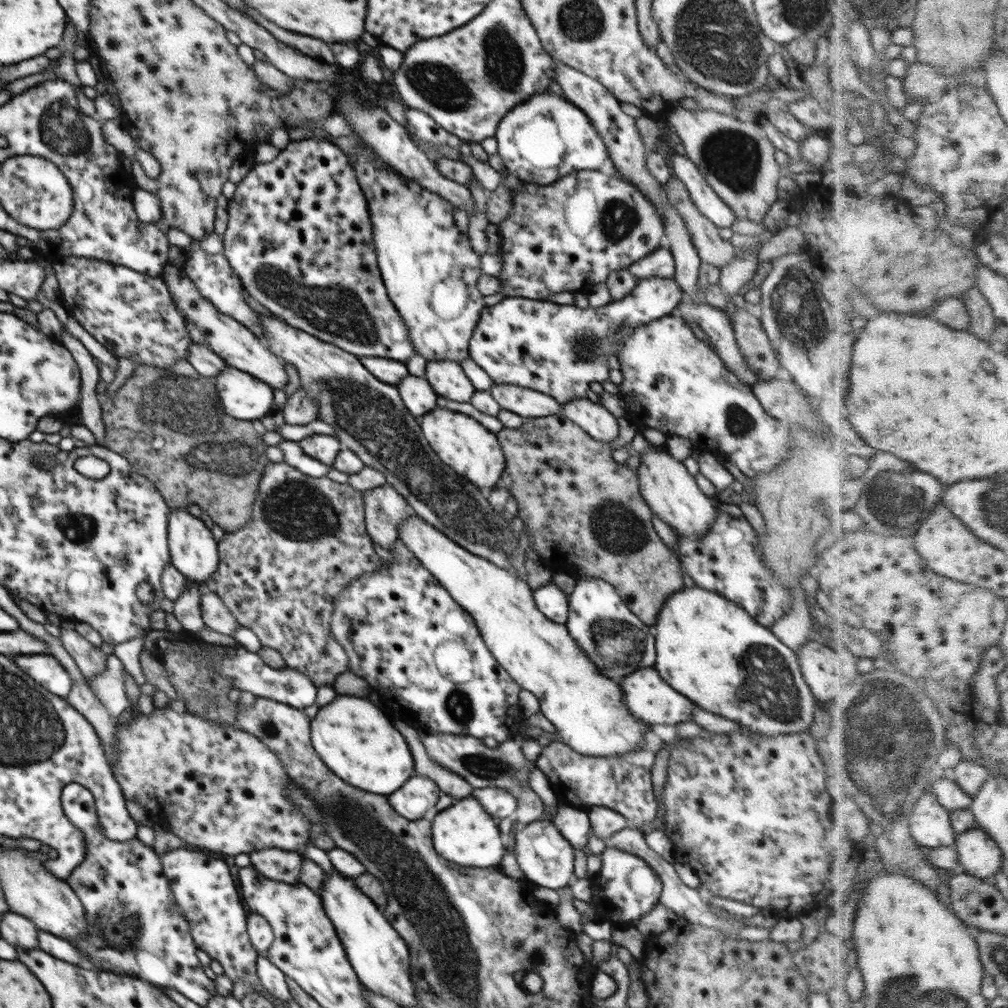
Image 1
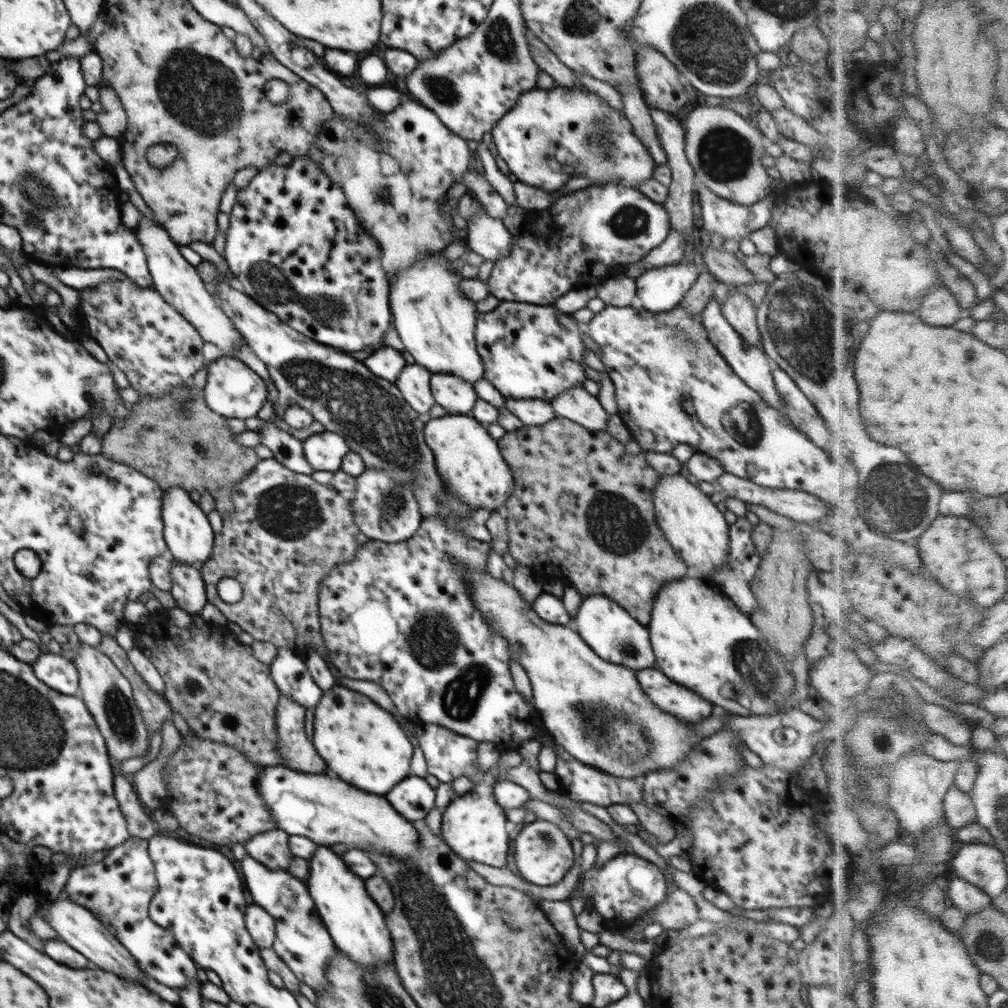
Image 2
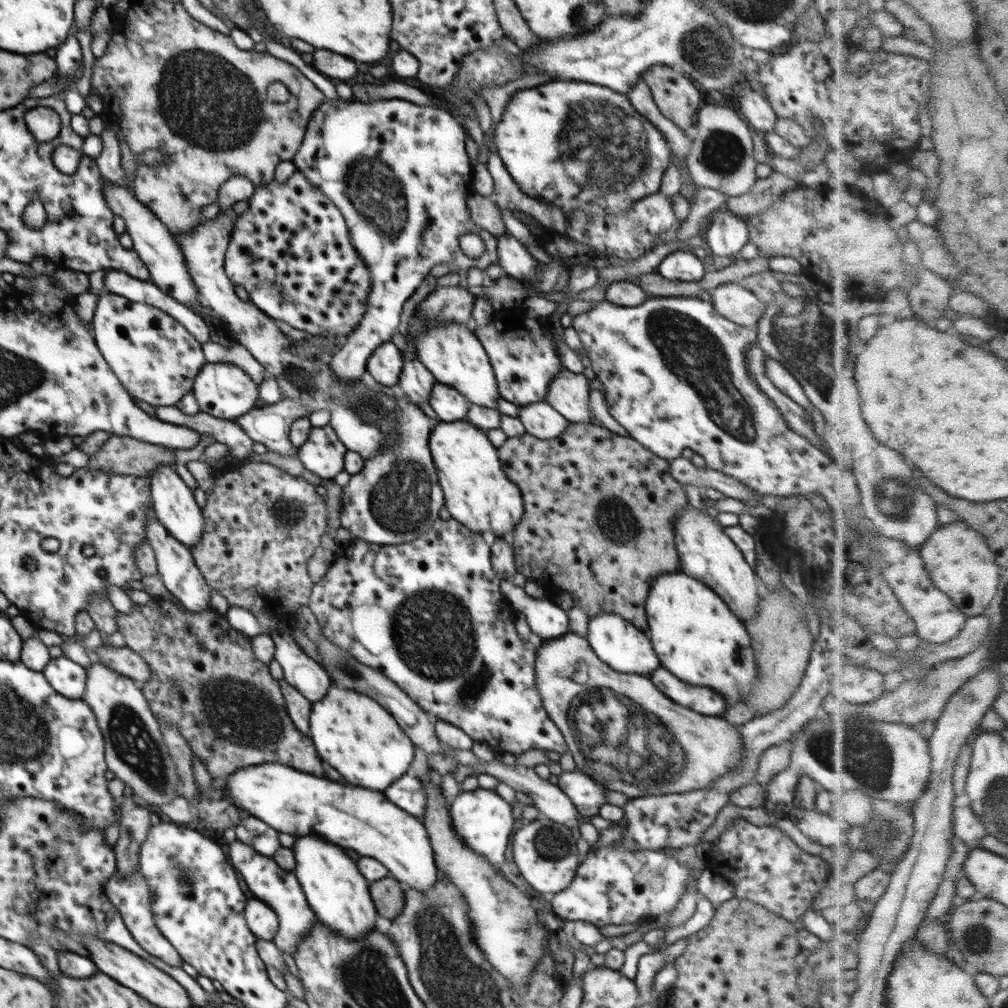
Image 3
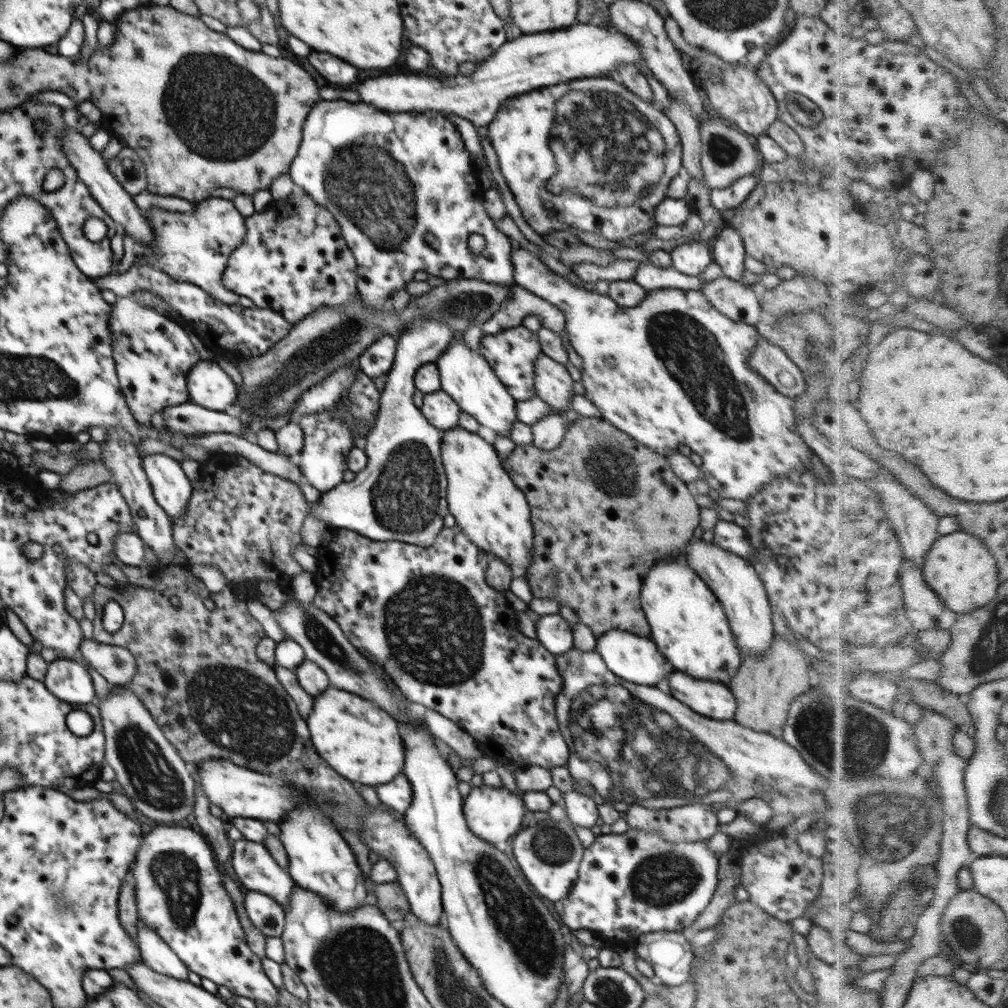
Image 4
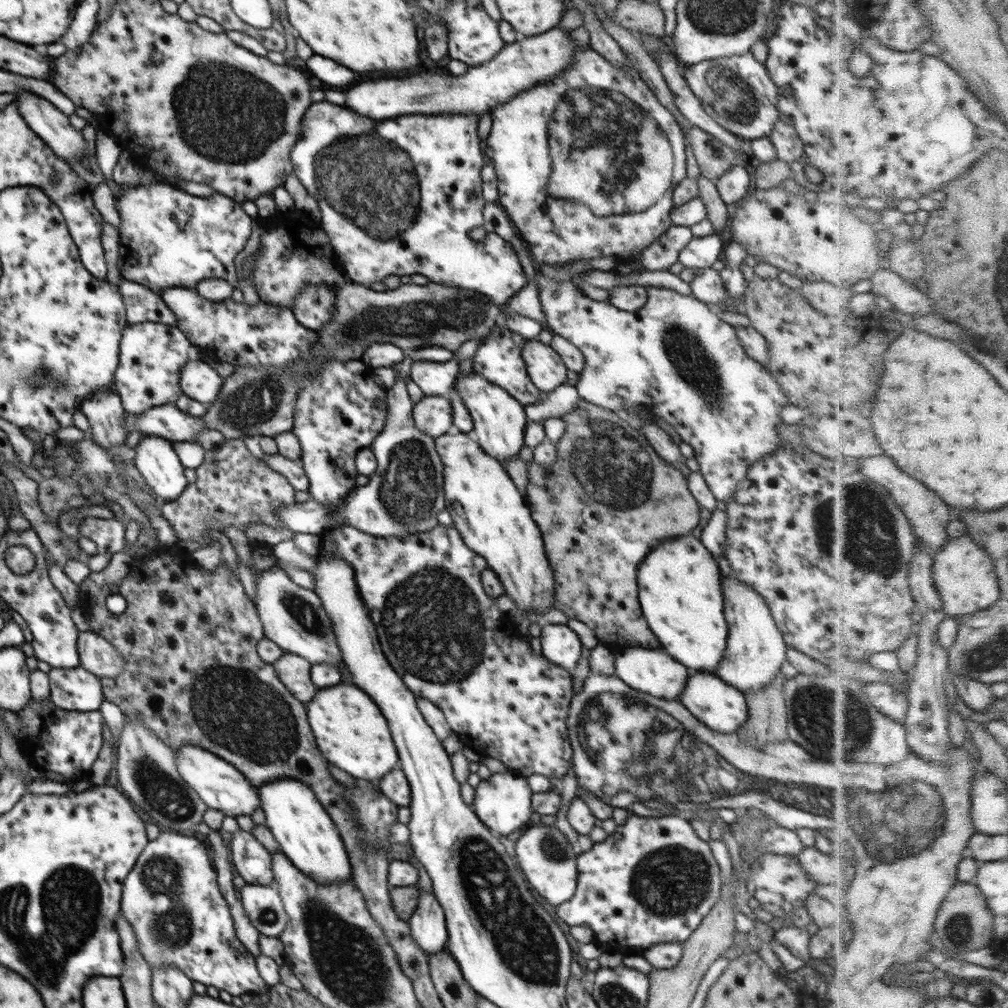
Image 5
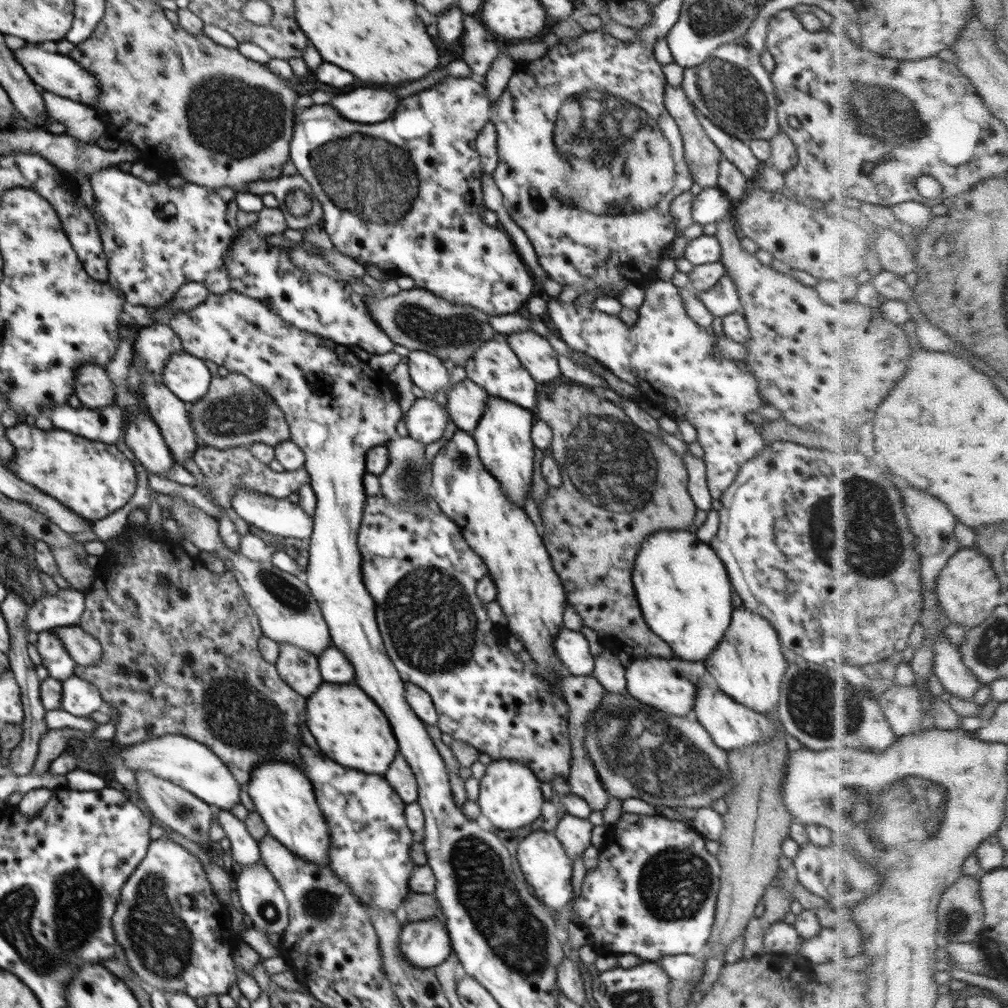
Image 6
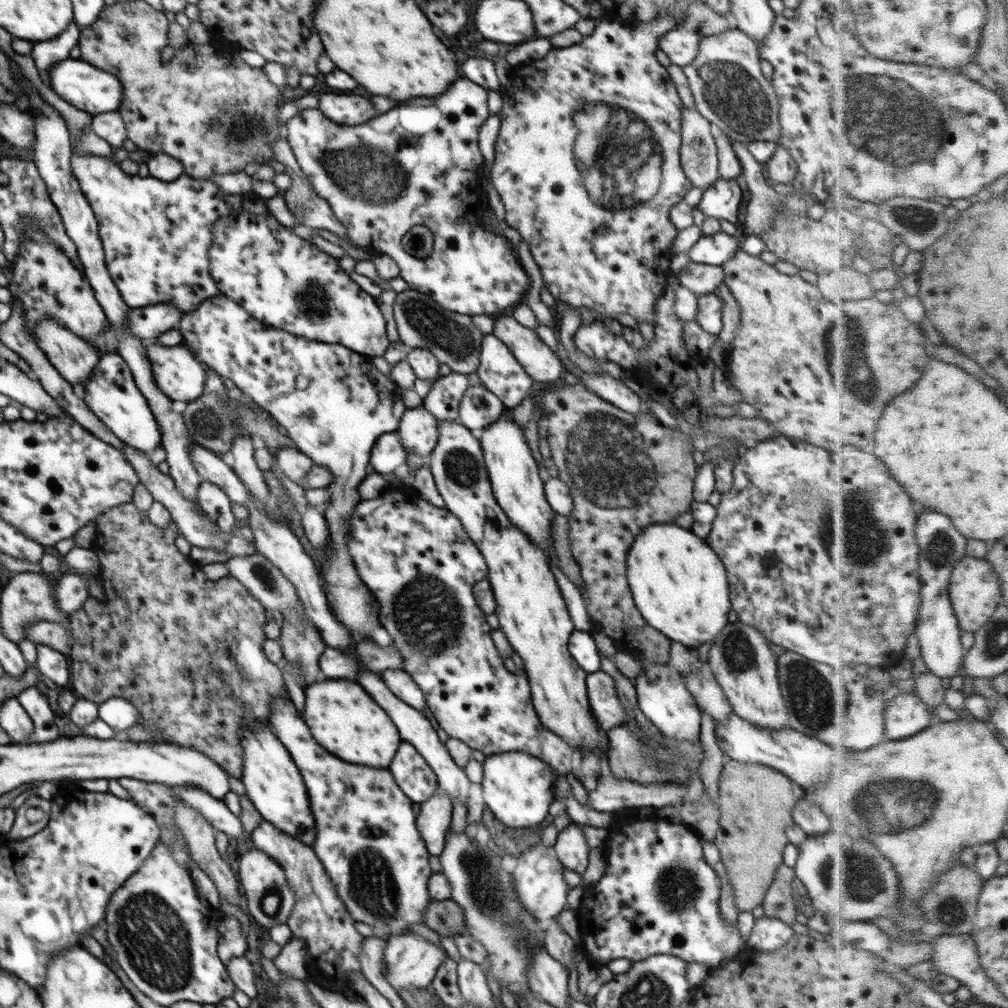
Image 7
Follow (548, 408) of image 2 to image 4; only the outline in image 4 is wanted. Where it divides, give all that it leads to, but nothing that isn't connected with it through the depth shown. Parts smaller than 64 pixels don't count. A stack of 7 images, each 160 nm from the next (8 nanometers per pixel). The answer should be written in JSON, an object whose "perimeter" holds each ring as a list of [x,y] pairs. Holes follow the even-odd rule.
{"perimeter":[[[555,411],[531,426],[533,445],[542,450],[554,450],[563,441],[570,423],[562,417],[562,413]]]}

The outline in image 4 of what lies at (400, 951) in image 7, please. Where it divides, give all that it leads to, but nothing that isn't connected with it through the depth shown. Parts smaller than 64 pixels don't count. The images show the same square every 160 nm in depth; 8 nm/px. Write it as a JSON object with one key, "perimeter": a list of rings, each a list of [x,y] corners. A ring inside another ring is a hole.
{"perimeter":[[[369,806],[369,812],[363,816],[363,830],[359,832],[360,840],[370,848],[370,852],[375,852],[382,859],[388,860],[394,865],[398,873],[396,882],[402,887],[409,905],[411,914],[418,917],[418,920],[425,922],[428,927],[435,926],[443,922],[444,912],[441,901],[441,884],[439,883],[436,869],[433,862],[424,851],[418,839],[409,831],[402,819],[396,819],[376,807]]]}

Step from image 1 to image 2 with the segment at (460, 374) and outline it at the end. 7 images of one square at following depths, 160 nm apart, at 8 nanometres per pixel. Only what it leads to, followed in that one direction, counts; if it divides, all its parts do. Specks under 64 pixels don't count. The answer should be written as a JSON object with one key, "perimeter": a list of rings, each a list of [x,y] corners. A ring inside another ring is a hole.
{"perimeter":[[[432,373],[430,388],[435,403],[445,408],[448,415],[469,414],[479,399],[472,384],[452,374]]]}

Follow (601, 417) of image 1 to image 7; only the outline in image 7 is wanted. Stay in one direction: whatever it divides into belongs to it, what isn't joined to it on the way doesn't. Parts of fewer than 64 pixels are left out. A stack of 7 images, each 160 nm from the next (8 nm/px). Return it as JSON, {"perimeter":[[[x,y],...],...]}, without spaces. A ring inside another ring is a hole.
{"perimeter":[[[502,316],[494,321],[492,334],[497,336],[532,379],[549,385],[560,378],[562,366],[555,352],[536,334],[512,316]]]}

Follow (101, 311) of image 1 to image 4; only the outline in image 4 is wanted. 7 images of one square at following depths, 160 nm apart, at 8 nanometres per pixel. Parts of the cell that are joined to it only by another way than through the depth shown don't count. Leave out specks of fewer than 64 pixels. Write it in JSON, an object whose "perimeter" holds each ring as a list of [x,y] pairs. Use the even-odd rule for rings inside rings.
{"perimeter":[[[132,297],[117,298],[112,306],[109,333],[113,360],[123,392],[134,420],[151,426],[150,416],[166,407],[190,401],[188,372],[202,361],[189,333],[172,318],[138,303]]]}

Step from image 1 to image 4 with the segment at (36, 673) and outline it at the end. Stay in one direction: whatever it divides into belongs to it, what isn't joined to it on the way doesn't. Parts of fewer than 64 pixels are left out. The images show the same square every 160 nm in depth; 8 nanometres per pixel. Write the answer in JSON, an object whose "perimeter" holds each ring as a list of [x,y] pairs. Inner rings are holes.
{"perimeter":[[[55,659],[48,663],[43,683],[67,704],[86,705],[97,699],[88,669],[73,659]]]}

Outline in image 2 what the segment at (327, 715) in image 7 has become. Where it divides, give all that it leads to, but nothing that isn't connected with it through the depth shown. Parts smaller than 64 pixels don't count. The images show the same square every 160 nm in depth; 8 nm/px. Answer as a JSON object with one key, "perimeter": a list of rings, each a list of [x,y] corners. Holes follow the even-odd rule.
{"perimeter":[[[335,684],[329,690],[323,692],[320,703],[314,708],[314,748],[324,758],[326,766],[334,770],[338,776],[342,776],[344,782],[372,792],[372,794],[385,795],[396,784],[401,783],[411,771],[412,744],[408,742],[404,730],[398,726],[398,722],[389,712],[384,712],[378,704],[362,693],[353,691],[341,684]]]}

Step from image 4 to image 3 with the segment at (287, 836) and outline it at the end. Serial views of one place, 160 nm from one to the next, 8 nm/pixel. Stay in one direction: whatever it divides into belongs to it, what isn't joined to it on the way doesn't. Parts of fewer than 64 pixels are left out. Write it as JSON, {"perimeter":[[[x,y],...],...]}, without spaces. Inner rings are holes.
{"perimeter":[[[312,834],[298,837],[292,850],[296,861],[292,872],[297,876],[318,920],[347,939],[355,939],[373,931],[378,913],[371,899],[370,882],[362,876],[358,865],[346,854],[346,850],[319,837],[314,838]]]}

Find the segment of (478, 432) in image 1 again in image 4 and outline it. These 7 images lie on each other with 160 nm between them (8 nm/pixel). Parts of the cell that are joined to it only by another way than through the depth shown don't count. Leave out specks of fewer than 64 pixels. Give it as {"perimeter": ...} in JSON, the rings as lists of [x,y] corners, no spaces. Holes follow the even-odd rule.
{"perimeter":[[[455,427],[443,433],[441,459],[447,476],[448,511],[454,516],[455,524],[478,548],[488,552],[491,556],[498,556],[509,567],[517,564],[522,570],[527,570],[532,560],[534,546],[531,511],[525,494],[505,471],[494,445],[489,444],[474,432]]]}

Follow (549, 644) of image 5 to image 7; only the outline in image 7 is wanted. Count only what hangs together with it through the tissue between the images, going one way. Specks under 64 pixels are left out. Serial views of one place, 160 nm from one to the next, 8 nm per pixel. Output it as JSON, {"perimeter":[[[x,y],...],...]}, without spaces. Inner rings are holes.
{"perimeter":[[[574,629],[568,643],[569,653],[572,658],[587,673],[601,670],[601,657],[591,631],[579,631]]]}

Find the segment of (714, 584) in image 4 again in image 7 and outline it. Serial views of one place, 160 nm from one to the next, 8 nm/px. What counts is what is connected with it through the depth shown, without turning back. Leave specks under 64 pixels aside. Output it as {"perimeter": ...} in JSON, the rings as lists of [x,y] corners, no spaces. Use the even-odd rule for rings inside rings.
{"perimeter":[[[740,621],[729,622],[722,632],[713,640],[714,644],[708,651],[709,666],[720,686],[723,688],[733,712],[750,722],[750,725],[758,725],[770,731],[782,731],[782,728],[789,727],[788,708],[784,704],[784,697],[781,693],[781,686],[778,678],[777,655],[770,649],[768,640],[756,628],[752,628]]]}

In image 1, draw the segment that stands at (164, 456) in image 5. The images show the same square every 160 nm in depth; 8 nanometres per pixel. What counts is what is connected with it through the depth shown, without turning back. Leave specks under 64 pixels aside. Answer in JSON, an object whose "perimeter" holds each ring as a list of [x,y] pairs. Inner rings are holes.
{"perimeter":[[[187,509],[171,510],[167,526],[167,541],[171,563],[187,578],[200,585],[218,568],[217,542],[200,517],[192,516]]]}

